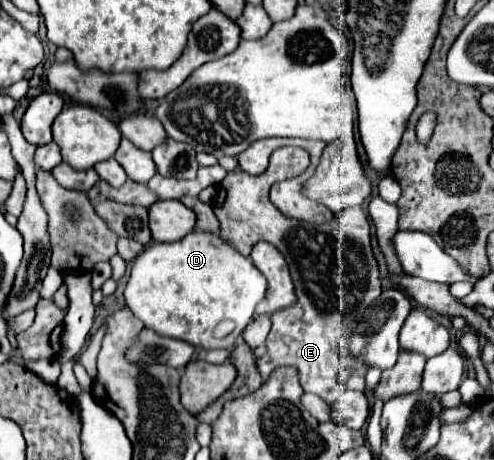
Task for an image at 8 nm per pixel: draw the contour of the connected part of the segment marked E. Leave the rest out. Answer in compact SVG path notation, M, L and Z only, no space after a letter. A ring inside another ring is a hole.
M282 146L270 156L270 166L260 176L250 176L242 170L230 172L218 186L212 202L222 230L220 236L230 242L242 256L251 253L258 240L274 244L290 266L294 280L296 302L286 310L272 314L272 330L266 338L266 354L256 358L256 368L266 380L280 366L298 370L300 386L324 398L330 406L346 390L342 380L352 374L366 374L366 364L346 354L340 338L348 334L362 318L368 304L380 296L378 264L370 248L370 222L360 206L346 208L328 224L308 224L282 216L268 200L268 192L280 176L298 176L300 168L310 164L306 150L296 146ZM338 374L342 380L338 380Z

